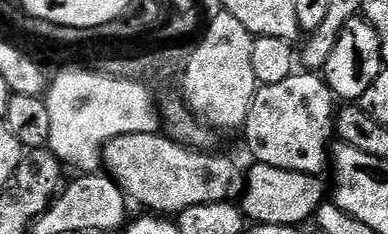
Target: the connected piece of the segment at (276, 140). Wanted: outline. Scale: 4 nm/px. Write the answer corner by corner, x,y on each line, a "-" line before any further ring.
294,73
288,75
283,81
279,81
275,85
264,85
258,90
256,97
251,101
251,113
247,113
247,121
243,128
245,134
245,143
249,146
249,151
254,156
252,157
258,163
266,163
267,165
275,165
275,169
291,169
299,173
307,173
308,175
320,176
321,170
328,168
331,163
331,142
335,135
335,96
329,84
325,82
324,78
317,73

